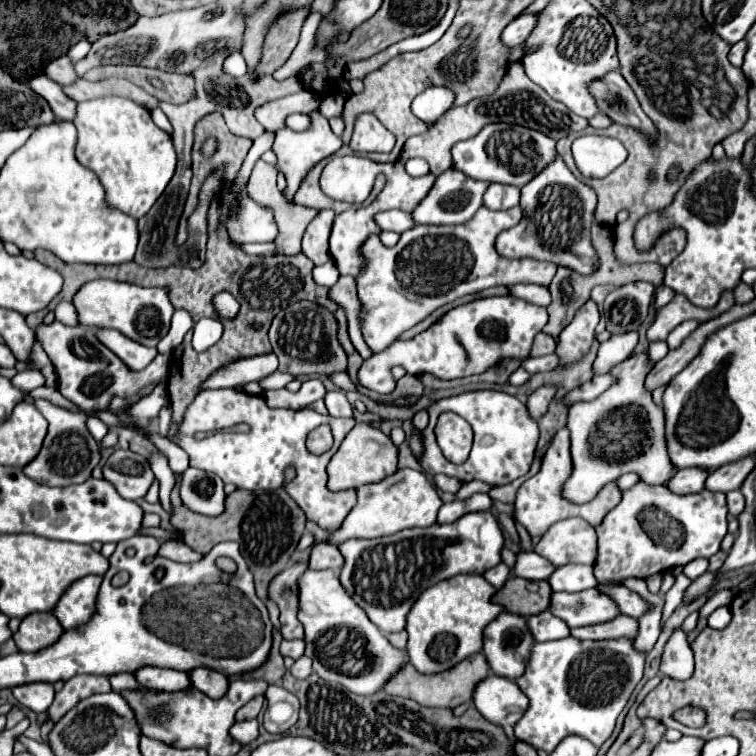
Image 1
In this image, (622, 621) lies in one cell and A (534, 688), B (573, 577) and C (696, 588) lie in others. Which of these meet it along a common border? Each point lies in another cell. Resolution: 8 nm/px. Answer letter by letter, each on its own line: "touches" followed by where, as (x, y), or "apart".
A: touches (600, 640)
B: apart
C: apart

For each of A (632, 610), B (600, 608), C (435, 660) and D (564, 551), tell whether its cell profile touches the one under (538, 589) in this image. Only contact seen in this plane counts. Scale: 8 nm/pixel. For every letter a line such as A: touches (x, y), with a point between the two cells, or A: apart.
A: apart
B: touches (549, 600)
C: touches (496, 603)
D: apart

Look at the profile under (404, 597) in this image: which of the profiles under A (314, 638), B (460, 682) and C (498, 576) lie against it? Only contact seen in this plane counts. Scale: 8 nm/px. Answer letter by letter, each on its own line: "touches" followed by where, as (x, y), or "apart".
A: touches (358, 605)
B: apart
C: touches (491, 567)

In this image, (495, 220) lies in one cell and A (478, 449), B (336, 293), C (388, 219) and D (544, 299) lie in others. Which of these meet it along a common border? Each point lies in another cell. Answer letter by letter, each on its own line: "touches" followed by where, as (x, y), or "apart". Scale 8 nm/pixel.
A: apart
B: touches (359, 318)
C: touches (407, 229)
D: touches (529, 282)

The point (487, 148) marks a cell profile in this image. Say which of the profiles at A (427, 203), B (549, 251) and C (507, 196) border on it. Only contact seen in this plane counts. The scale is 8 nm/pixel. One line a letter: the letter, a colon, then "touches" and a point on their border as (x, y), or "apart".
A: touches (469, 175)
B: touches (540, 170)
C: touches (505, 183)

